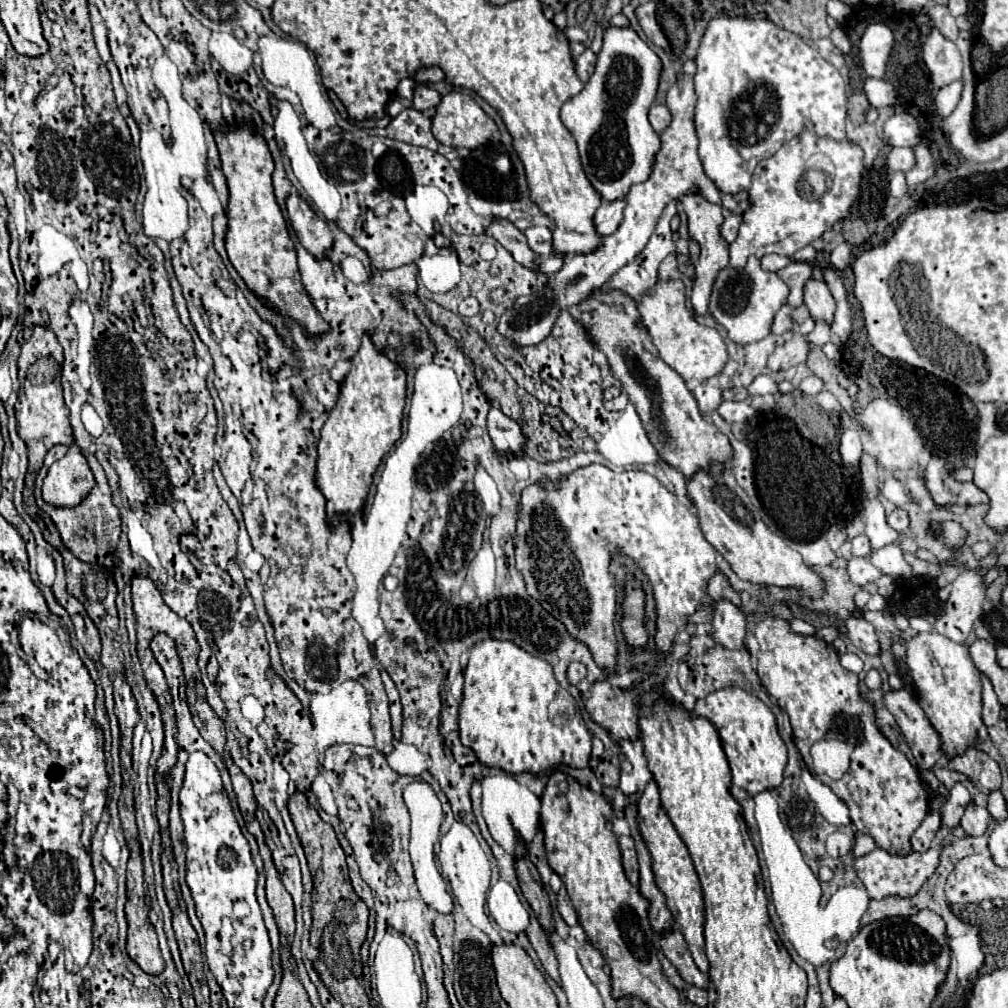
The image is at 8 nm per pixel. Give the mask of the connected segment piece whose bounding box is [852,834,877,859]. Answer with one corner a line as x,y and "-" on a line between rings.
862,835
860,837
857,837
856,843
853,847
853,858
856,859
857,857
861,857
869,852
871,852
873,849
875,849
876,844
874,840
869,837
868,835

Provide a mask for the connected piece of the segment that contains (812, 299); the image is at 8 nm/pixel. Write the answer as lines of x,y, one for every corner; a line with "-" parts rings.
817,279
809,281
809,285
805,287
805,305
809,307
813,321
823,321
831,325
835,313
835,299
825,283

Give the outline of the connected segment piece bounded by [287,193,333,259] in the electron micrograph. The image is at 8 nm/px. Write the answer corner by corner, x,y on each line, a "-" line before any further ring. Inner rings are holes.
295,193
289,195
287,211
299,243
315,259
327,259
329,251
333,249
333,233
327,227
327,223
315,215
315,211
309,207
309,203
303,197

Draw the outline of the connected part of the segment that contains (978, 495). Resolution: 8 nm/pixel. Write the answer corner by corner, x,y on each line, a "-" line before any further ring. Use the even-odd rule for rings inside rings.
933,455
927,465
925,481
927,481
927,489
937,505
949,505
949,503
957,503
957,505
983,503
983,505
987,505
989,503
989,497
973,481
959,483
959,481
951,479
945,469
945,461
937,455

